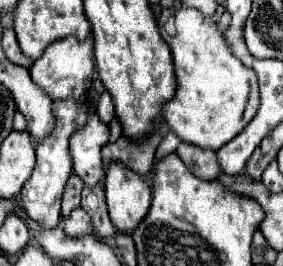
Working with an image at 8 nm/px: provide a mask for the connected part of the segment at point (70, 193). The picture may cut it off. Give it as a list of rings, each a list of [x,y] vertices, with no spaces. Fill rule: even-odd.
[[[73,173],[67,187],[65,187],[65,197],[63,197],[63,205],[61,205],[61,217],[69,217],[69,213],[79,207],[79,201],[81,201],[81,191],[83,191],[85,183]]]

